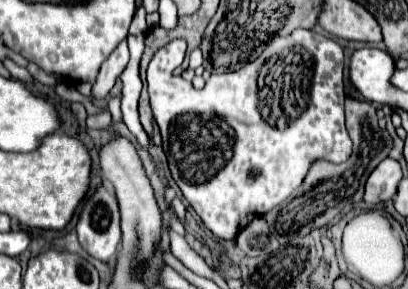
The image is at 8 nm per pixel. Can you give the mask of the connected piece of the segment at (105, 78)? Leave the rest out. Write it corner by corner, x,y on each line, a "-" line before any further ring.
125,38
121,44
117,44
117,48
103,62
101,72
97,76
97,82
93,84
93,96
95,98
105,98
109,94
109,90
115,84
115,80
125,70
127,62
129,62
129,48
127,48
127,38

